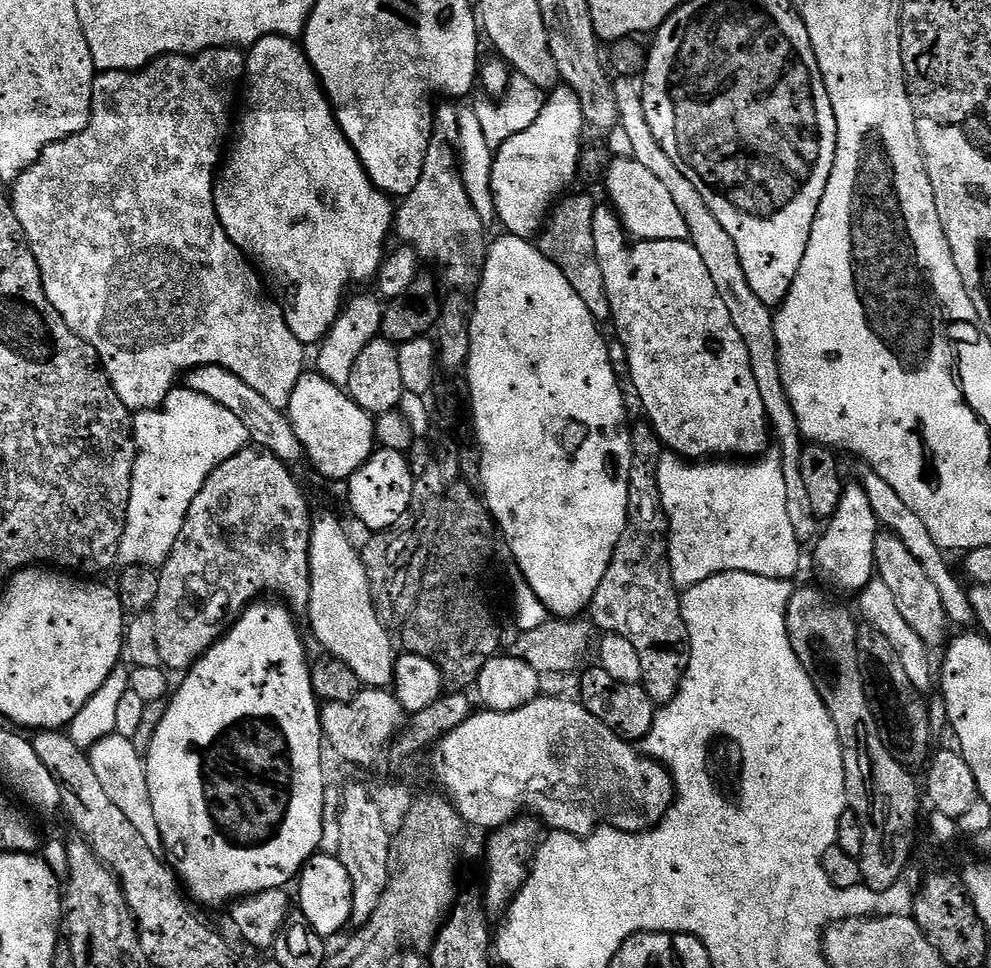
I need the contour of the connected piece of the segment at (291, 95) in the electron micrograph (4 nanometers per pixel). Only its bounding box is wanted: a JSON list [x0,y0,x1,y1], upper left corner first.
[214,36,394,346]

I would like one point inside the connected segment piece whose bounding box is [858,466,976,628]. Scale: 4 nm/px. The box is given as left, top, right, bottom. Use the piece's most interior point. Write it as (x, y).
(894, 515)

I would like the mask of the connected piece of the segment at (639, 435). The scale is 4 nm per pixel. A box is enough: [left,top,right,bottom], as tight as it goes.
[590,422,690,706]

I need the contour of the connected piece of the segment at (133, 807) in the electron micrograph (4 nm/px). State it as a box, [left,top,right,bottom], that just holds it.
[87,735,163,849]

